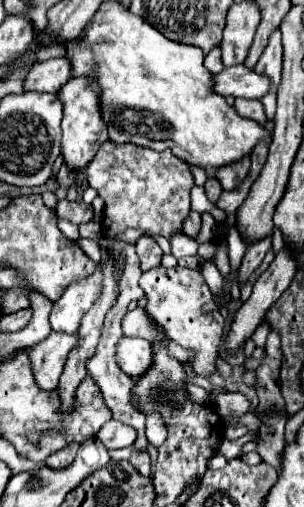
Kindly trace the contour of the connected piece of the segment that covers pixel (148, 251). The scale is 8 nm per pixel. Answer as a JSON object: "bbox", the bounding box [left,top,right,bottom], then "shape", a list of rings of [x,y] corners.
{"bbox":[137,237,163,271],"shape":[[[141,237],[137,241],[137,255],[141,259],[141,269],[149,271],[149,269],[161,265],[163,251],[161,251],[161,247],[151,237]]]}

